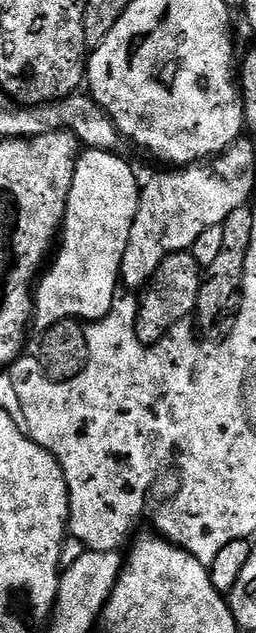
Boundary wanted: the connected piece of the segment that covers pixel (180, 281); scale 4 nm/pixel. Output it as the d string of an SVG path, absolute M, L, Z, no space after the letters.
M190 251L186 253L168 253L161 267L157 267L141 296L138 298L139 318L135 324L137 339L142 345L156 345L173 328L184 324L187 316L194 314L199 307L199 292L203 282L204 270Z

